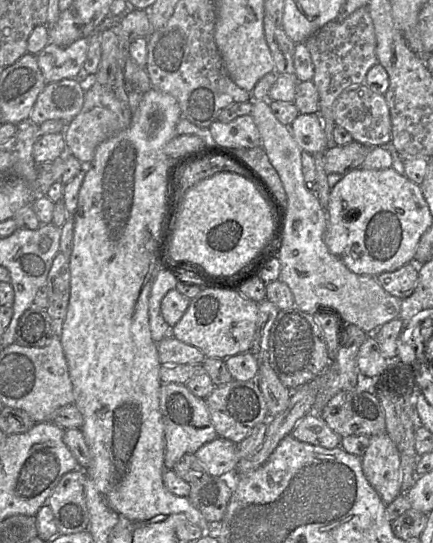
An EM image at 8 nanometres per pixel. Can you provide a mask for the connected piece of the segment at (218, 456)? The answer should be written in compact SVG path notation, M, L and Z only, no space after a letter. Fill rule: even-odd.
M221 437L204 444L194 455L211 477L234 475L240 461L236 444Z

